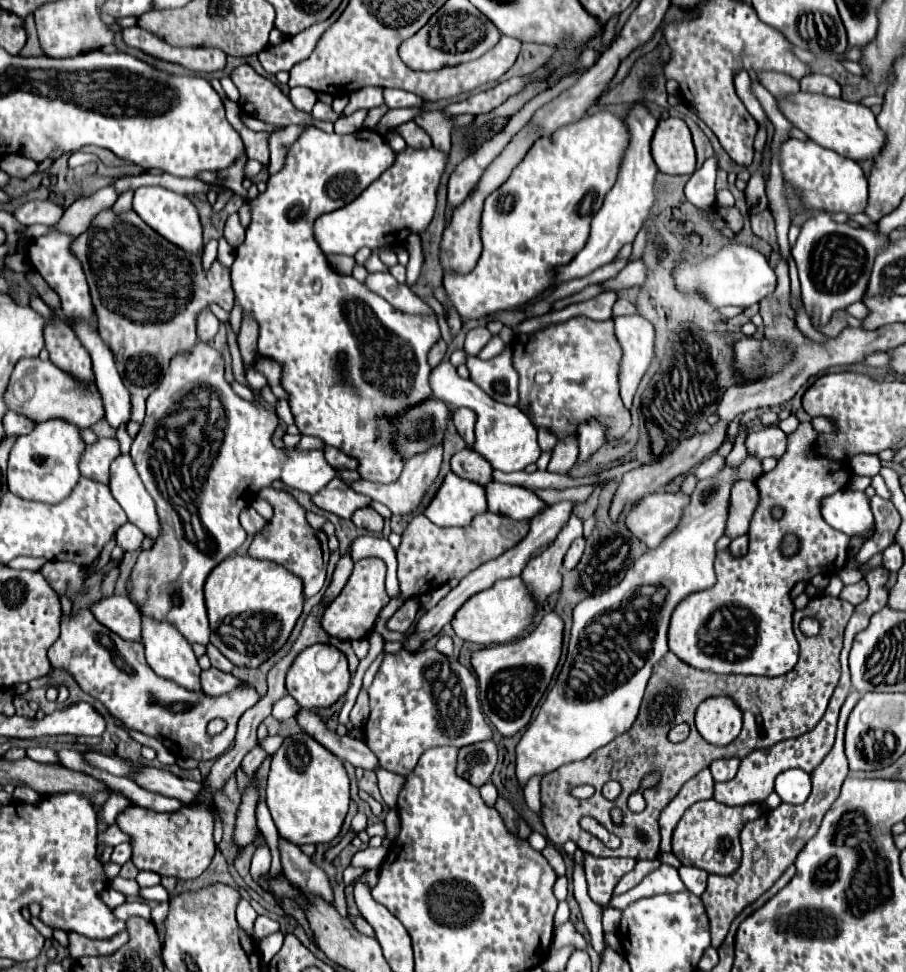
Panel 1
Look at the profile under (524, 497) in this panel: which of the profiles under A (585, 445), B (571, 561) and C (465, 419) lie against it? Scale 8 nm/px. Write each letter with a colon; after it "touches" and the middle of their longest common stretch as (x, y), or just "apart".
A: apart
B: apart
C: apart

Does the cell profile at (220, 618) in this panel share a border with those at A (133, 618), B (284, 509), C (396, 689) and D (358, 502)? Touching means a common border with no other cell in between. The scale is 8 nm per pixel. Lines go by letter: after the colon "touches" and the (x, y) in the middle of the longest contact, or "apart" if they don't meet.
A: apart
B: touches (284, 567)
C: apart
D: apart

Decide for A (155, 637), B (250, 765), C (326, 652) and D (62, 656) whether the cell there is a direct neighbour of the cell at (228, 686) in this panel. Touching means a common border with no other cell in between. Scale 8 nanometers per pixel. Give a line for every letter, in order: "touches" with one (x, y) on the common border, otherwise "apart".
A: touches (200, 680)
B: apart
C: apart
D: touches (223, 693)

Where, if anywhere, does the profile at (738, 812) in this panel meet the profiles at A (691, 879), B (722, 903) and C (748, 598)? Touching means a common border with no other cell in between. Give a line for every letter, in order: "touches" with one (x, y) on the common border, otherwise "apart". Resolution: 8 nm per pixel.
A: touches (698, 867)
B: touches (741, 848)
C: apart

